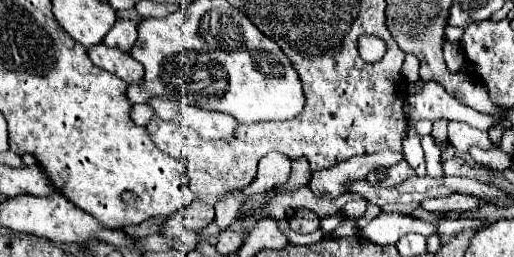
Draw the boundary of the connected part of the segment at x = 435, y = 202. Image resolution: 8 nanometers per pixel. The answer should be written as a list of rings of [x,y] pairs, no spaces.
[[[448,195],[444,199],[426,199],[422,207],[426,211],[476,211],[484,207],[484,199],[474,199],[472,195]]]

